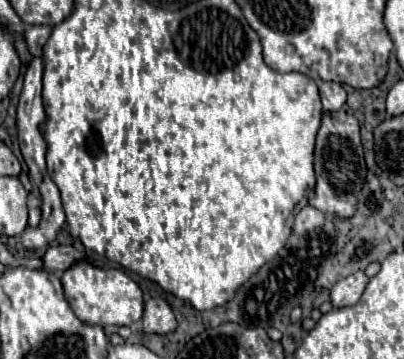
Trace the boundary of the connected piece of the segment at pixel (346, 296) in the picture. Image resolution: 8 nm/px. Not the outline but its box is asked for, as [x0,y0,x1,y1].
[330,271,368,309]

